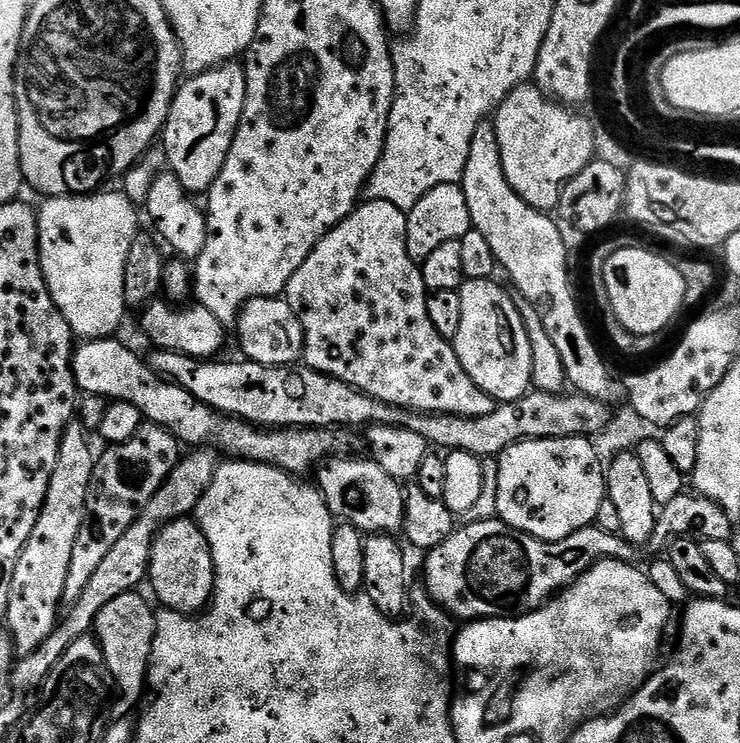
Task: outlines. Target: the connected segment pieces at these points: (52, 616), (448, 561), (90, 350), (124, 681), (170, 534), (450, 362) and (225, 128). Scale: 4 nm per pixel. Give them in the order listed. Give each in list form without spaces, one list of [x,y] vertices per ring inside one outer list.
[[[74,418],[64,431],[59,444],[57,465],[50,476],[38,522],[35,523],[27,546],[20,552],[18,564],[15,566],[13,585],[10,586],[10,602],[7,603],[7,614],[4,618],[8,623],[6,626],[15,653],[19,657],[36,652],[58,623],[57,610],[62,604],[74,543],[84,525],[85,498],[89,492],[96,461],[86,435],[88,430],[78,418]]]
[[[493,518],[457,527],[442,546],[431,548],[423,557],[424,584],[428,587],[427,595],[443,608],[449,617],[461,616],[461,621],[464,622],[481,618],[523,616],[525,612],[533,612],[557,592],[574,583],[599,560],[628,562],[633,559],[632,552],[633,545],[626,543],[619,534],[595,526],[580,529],[558,542],[546,542],[512,528],[499,518]]]
[[[120,338],[106,340],[84,340],[72,353],[72,373],[76,379],[76,387],[84,396],[105,396],[109,402],[125,400],[130,406],[138,406],[145,421],[157,424],[176,435],[176,439],[184,446],[207,446],[217,453],[233,460],[256,460],[259,464],[273,464],[284,472],[300,474],[311,473],[321,462],[337,455],[344,444],[345,433],[332,428],[286,428],[283,430],[265,430],[257,425],[249,424],[247,420],[238,420],[235,416],[225,416],[222,412],[215,412],[204,404],[197,404],[196,400],[182,386],[165,382],[159,372],[152,369],[151,363],[144,360],[132,348],[127,348]]]
[[[139,591],[118,594],[118,598],[113,598],[107,606],[102,606],[102,614],[98,614],[94,625],[95,639],[100,641],[100,649],[106,658],[106,666],[110,670],[115,691],[119,696],[119,699],[112,705],[112,716],[116,718],[124,718],[129,715],[128,711],[143,698],[144,688],[146,692],[148,684],[148,663],[156,633],[156,612],[140,595]]]
[[[195,519],[175,520],[157,534],[156,541],[152,543],[148,580],[153,594],[169,612],[194,616],[207,609],[216,588],[216,567],[208,539]]]
[[[370,200],[361,203],[341,224],[331,228],[314,246],[314,250],[310,250],[306,262],[302,262],[302,266],[298,266],[298,270],[294,270],[286,289],[286,299],[288,305],[294,310],[298,322],[302,322],[302,330],[304,331],[303,363],[322,374],[338,378],[382,402],[393,404],[399,408],[406,408],[409,412],[441,412],[455,416],[490,414],[496,409],[497,401],[493,400],[490,394],[483,392],[470,378],[470,374],[466,374],[462,362],[458,362],[455,347],[449,340],[442,338],[442,334],[438,334],[438,330],[434,330],[434,322],[430,322],[430,313],[426,310],[428,287],[425,286],[420,273],[420,264],[412,260],[406,250],[407,221],[408,217],[405,212],[398,206],[390,206],[390,202]]]
[[[240,62],[219,64],[205,72],[189,75],[176,89],[176,97],[168,111],[162,133],[162,147],[168,155],[168,168],[182,182],[184,191],[189,194],[207,193],[208,189],[222,174],[222,166],[226,166],[226,154],[230,154],[230,146],[234,142],[234,134],[240,125],[242,110],[246,102],[246,74]]]

